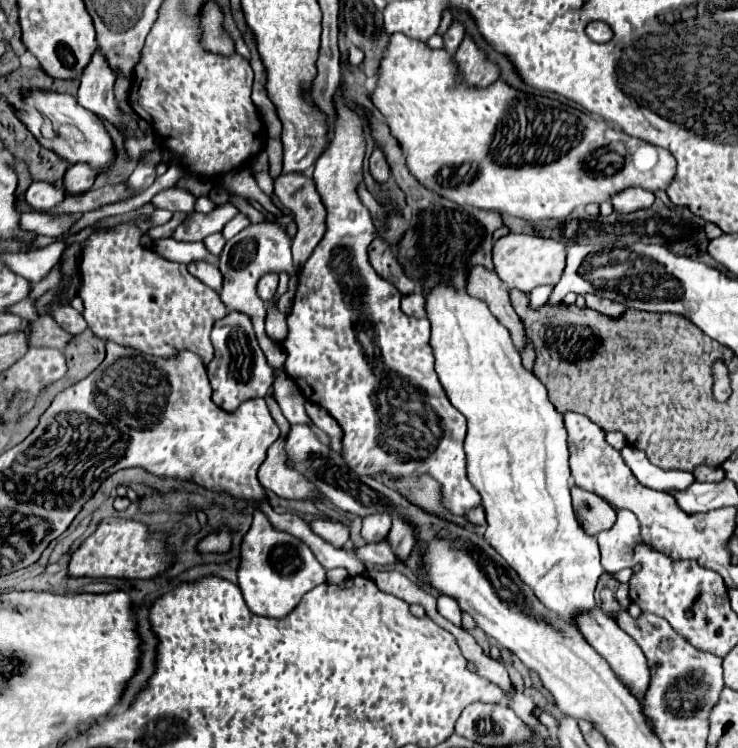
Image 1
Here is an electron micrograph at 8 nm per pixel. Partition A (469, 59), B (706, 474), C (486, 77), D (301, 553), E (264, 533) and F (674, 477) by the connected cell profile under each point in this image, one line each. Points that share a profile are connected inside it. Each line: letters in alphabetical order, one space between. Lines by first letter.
A C
B
D E
F

